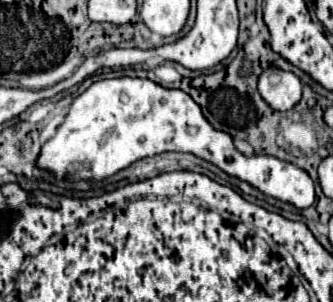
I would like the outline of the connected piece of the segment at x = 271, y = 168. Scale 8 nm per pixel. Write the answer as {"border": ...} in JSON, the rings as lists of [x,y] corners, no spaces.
{"border":[[[113,78],[91,84],[79,94],[57,128],[55,136],[41,146],[37,168],[55,174],[59,180],[105,180],[133,162],[163,154],[163,152],[189,152],[215,166],[229,176],[235,176],[267,196],[289,202],[303,210],[315,202],[315,184],[309,174],[291,162],[275,156],[255,154],[243,156],[227,132],[215,130],[201,114],[193,98],[181,90],[163,88],[149,78]]]}

